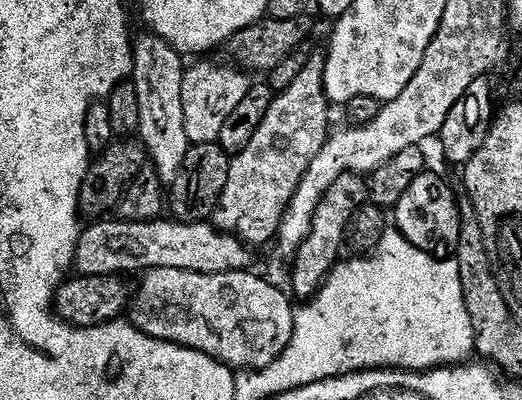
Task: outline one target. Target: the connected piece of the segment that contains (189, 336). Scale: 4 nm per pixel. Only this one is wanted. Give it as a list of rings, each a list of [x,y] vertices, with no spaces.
[[[156,267],[140,276],[141,284],[127,308],[128,322],[153,339],[202,351],[234,369],[257,371],[274,363],[289,344],[295,303],[275,284],[253,273],[246,269],[208,275]]]

